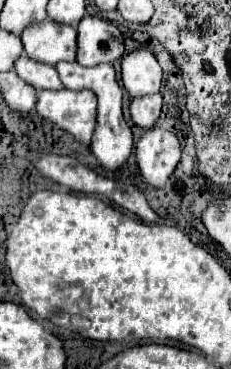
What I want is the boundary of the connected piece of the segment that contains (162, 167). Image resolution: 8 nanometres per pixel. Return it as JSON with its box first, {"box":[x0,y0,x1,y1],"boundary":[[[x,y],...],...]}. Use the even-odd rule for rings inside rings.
{"box":[135,127,181,189],"boundary":[[[155,127],[135,143],[135,157],[145,181],[161,189],[181,159],[181,145],[173,133]]]}

